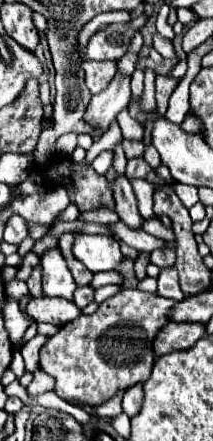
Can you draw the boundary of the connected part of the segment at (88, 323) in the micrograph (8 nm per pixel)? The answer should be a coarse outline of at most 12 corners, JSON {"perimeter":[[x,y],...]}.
{"perimeter":[[125,289],[63,325],[41,369],[97,407],[149,379],[175,301]]}

